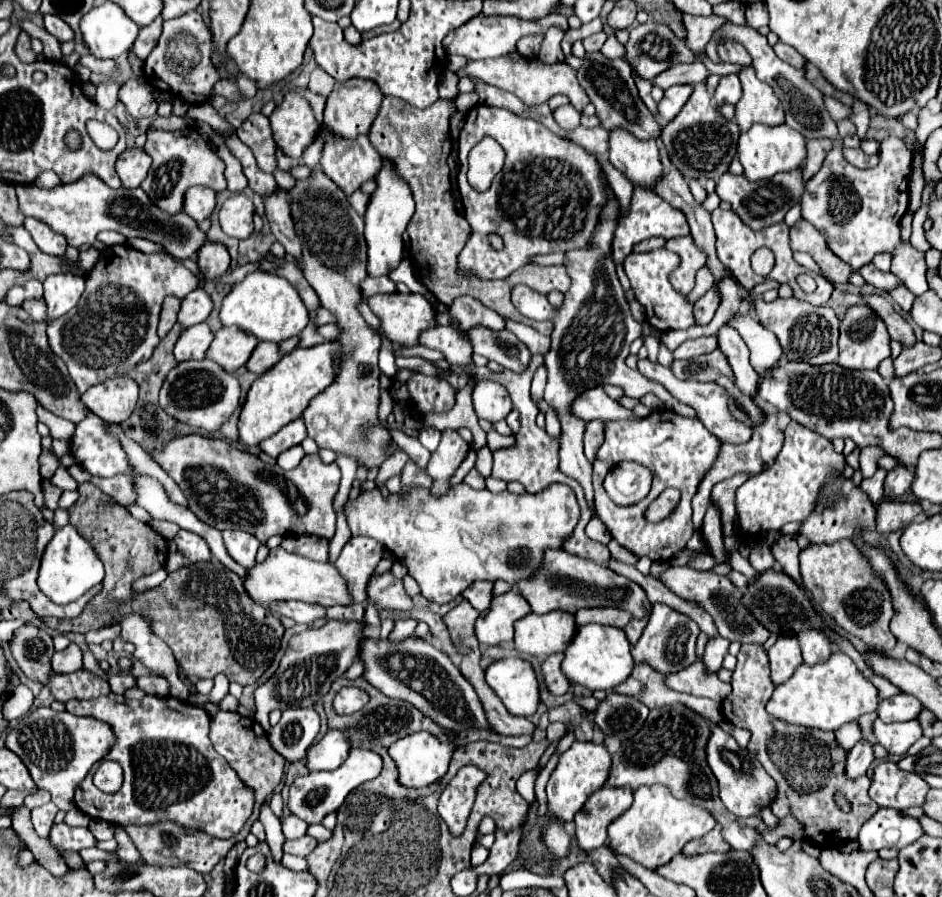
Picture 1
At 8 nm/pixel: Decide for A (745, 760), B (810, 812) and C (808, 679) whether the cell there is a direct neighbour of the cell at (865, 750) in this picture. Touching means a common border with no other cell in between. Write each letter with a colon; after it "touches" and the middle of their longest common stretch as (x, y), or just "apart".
A: apart
B: touches (845, 771)
C: apart

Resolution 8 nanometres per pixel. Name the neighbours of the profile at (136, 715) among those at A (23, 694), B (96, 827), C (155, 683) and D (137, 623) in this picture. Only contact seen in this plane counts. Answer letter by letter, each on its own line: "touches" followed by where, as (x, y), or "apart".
A: apart
B: touches (104, 820)
C: touches (158, 696)
D: touches (178, 698)

